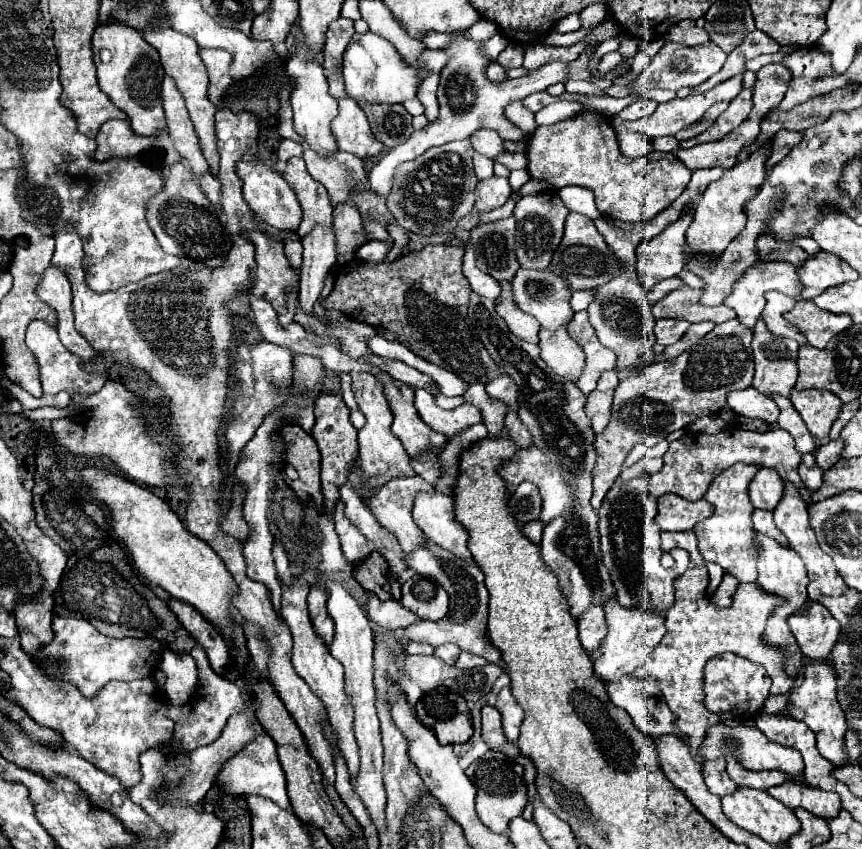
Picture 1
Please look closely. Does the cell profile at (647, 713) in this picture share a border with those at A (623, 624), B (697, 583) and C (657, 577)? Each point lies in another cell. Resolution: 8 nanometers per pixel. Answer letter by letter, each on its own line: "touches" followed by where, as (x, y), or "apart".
A: touches (620, 678)
B: touches (662, 693)
C: apart

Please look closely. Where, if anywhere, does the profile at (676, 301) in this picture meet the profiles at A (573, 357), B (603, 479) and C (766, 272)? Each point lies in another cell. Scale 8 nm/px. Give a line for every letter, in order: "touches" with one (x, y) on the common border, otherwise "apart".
A: apart
B: touches (726, 320)
C: touches (731, 310)

